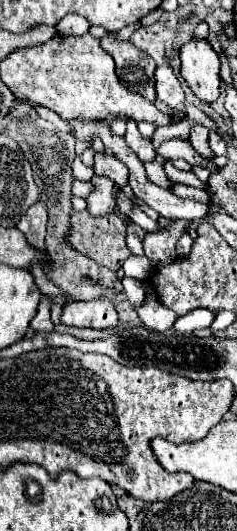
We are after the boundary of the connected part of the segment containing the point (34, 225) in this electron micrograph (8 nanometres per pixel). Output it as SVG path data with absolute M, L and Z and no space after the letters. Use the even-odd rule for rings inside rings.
M35 204L27 210L27 214L19 220L19 230L25 234L27 242L45 252L45 224L47 224L47 208L41 206L41 204Z

